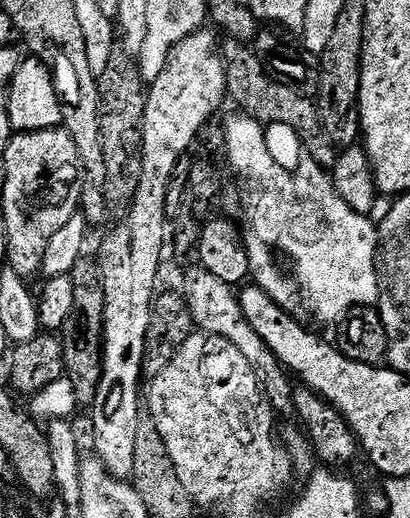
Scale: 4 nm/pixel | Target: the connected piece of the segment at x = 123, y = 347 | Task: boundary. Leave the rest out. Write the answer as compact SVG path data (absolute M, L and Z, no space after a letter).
M202 28L187 36L187 40L179 40L179 44L171 48L171 56L167 56L159 80L148 87L143 116L141 183L127 206L129 215L106 236L99 255L105 296L105 343L101 349L103 376L99 382L101 396L97 404L93 454L111 476L122 480L132 479L135 468L135 432L139 432L143 417L147 328L151 328L153 300L159 290L157 273L161 270L161 249L165 246L169 186L178 173L181 157L192 151L197 133L209 125L216 115L213 113L227 102L225 56L222 43L217 43L216 37L212 29Z

